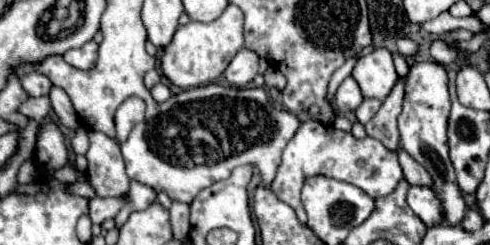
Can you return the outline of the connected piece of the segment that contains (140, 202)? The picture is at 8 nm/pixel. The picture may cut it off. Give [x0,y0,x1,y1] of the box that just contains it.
[115,181,157,227]

